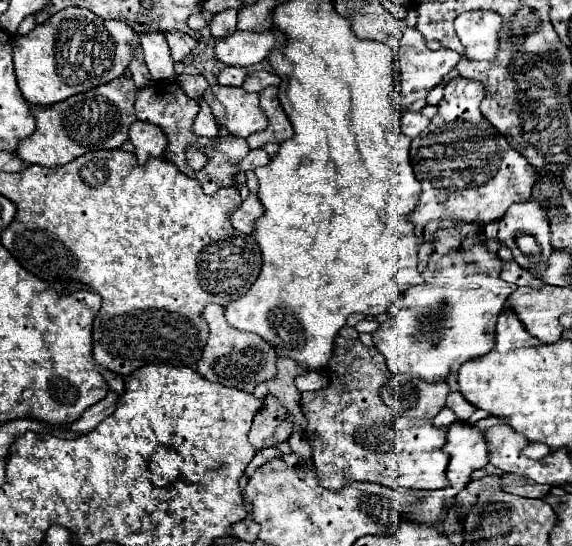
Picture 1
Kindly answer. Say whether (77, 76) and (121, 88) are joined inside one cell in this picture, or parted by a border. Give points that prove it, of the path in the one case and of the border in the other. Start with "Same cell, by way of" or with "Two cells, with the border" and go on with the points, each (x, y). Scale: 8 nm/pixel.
Two cells, with the border (31, 106), (50, 106), (124, 76)

